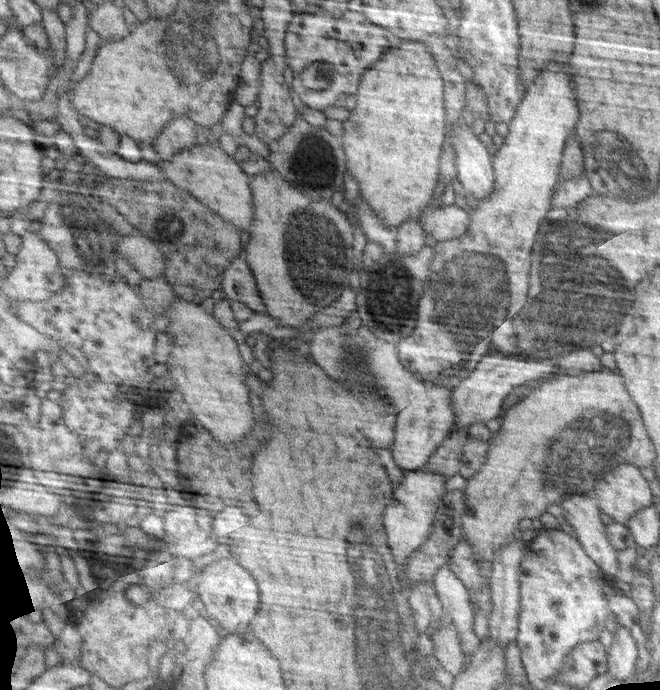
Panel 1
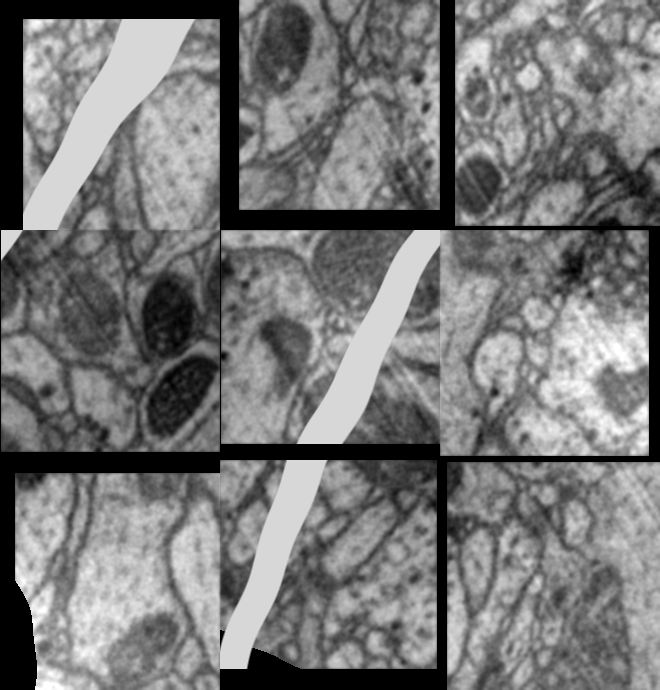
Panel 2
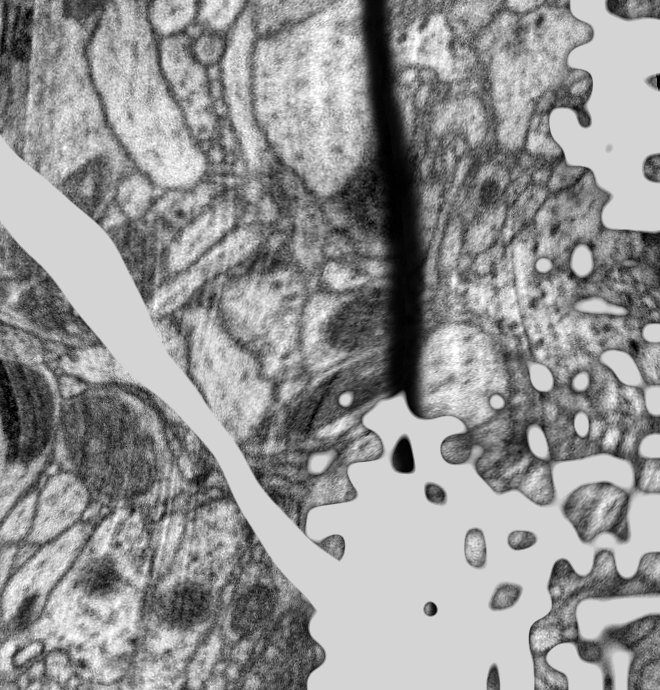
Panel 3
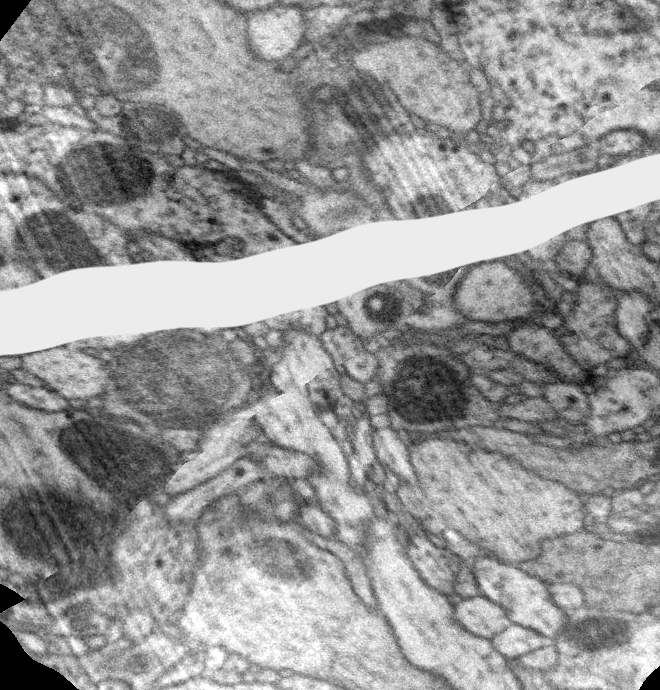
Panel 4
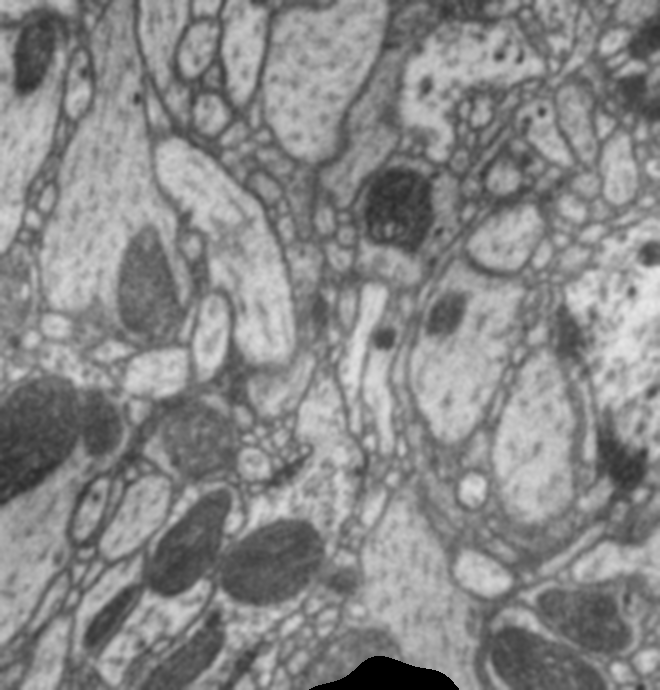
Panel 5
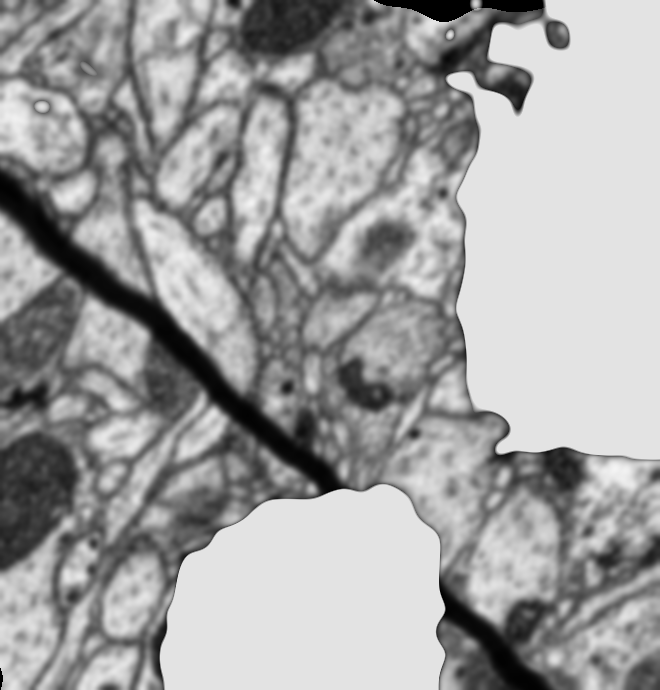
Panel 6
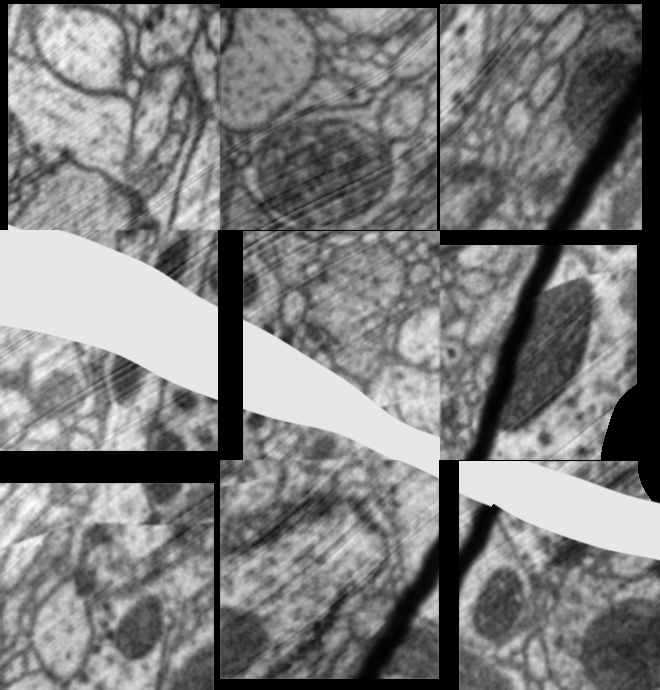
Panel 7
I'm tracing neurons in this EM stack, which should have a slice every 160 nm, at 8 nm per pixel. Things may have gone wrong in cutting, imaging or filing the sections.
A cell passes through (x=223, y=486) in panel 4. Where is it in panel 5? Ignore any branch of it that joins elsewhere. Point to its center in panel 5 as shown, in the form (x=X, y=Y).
(x=114, y=348)

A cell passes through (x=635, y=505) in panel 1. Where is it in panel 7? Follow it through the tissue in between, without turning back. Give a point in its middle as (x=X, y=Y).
(x=62, y=635)

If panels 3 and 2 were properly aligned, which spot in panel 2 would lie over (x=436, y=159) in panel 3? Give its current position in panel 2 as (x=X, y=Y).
(x=558, y=188)

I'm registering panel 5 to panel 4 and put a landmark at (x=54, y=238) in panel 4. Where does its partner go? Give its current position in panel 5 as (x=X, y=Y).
(x=195, y=546)

